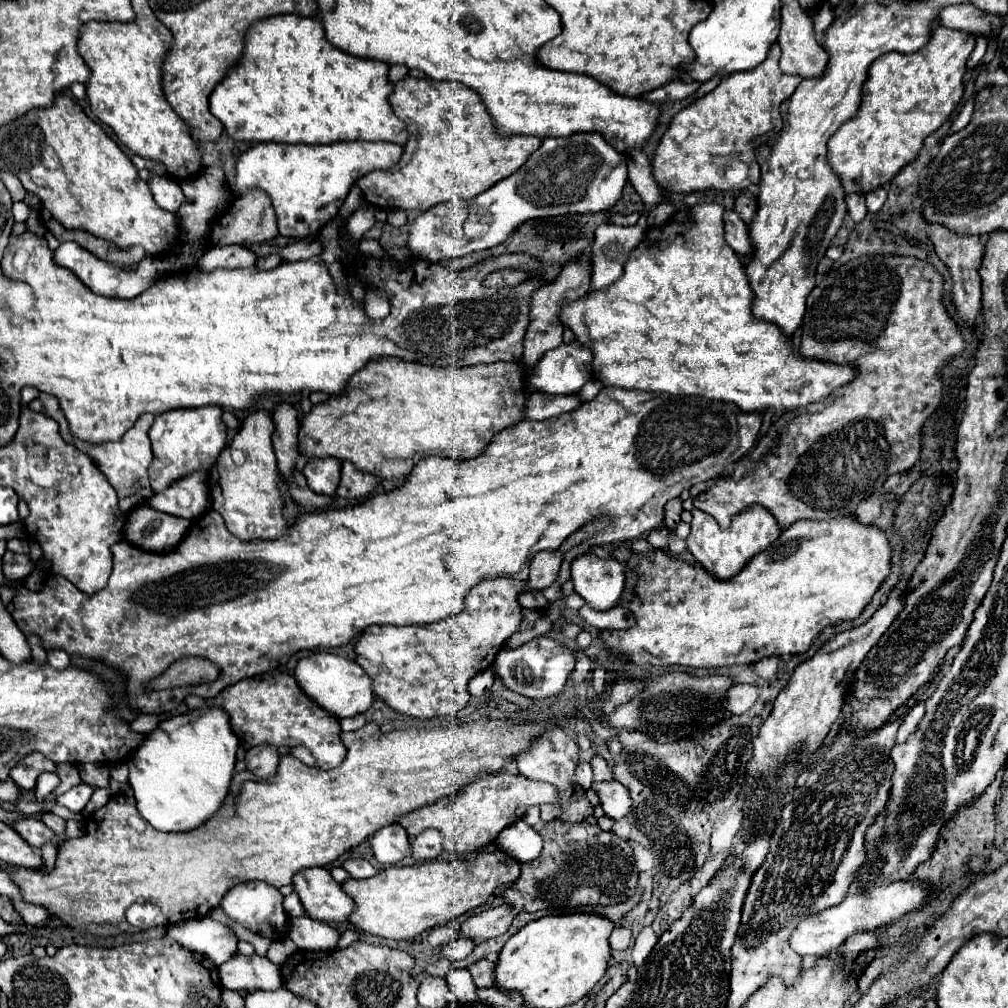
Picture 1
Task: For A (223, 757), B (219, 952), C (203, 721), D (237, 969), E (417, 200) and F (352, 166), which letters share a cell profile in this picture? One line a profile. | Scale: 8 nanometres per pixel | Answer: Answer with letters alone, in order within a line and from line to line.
A C
B
D
E
F

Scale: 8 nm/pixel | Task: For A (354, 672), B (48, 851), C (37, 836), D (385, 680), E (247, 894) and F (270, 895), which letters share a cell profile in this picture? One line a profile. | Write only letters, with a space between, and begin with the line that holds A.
A
B
C
D
E F

